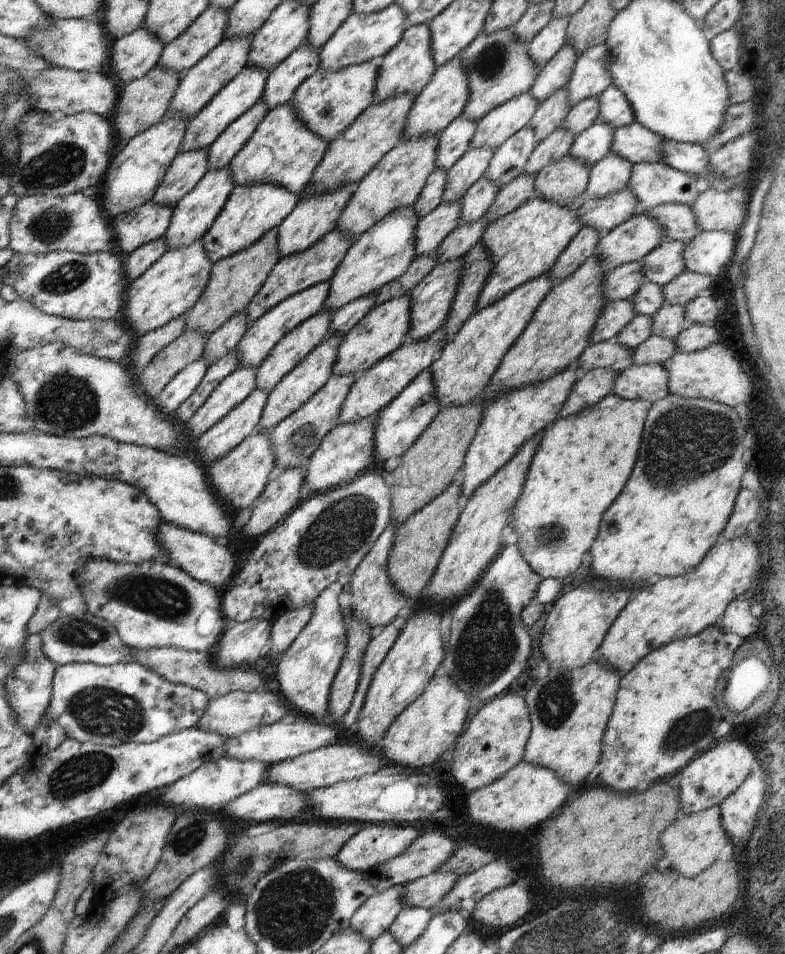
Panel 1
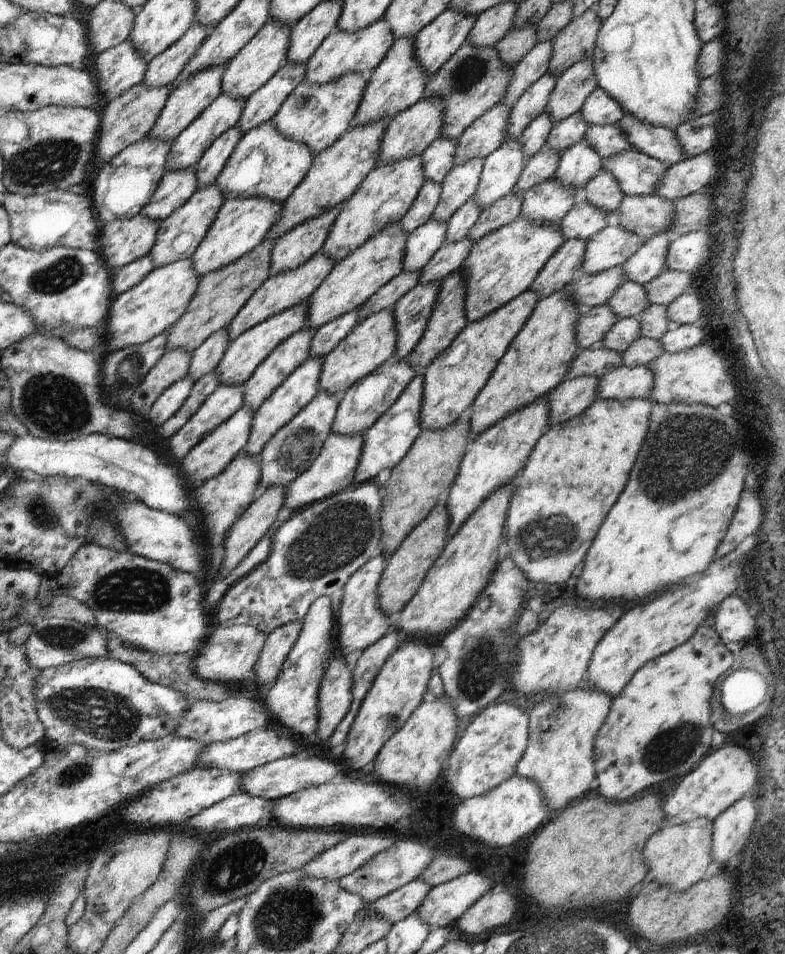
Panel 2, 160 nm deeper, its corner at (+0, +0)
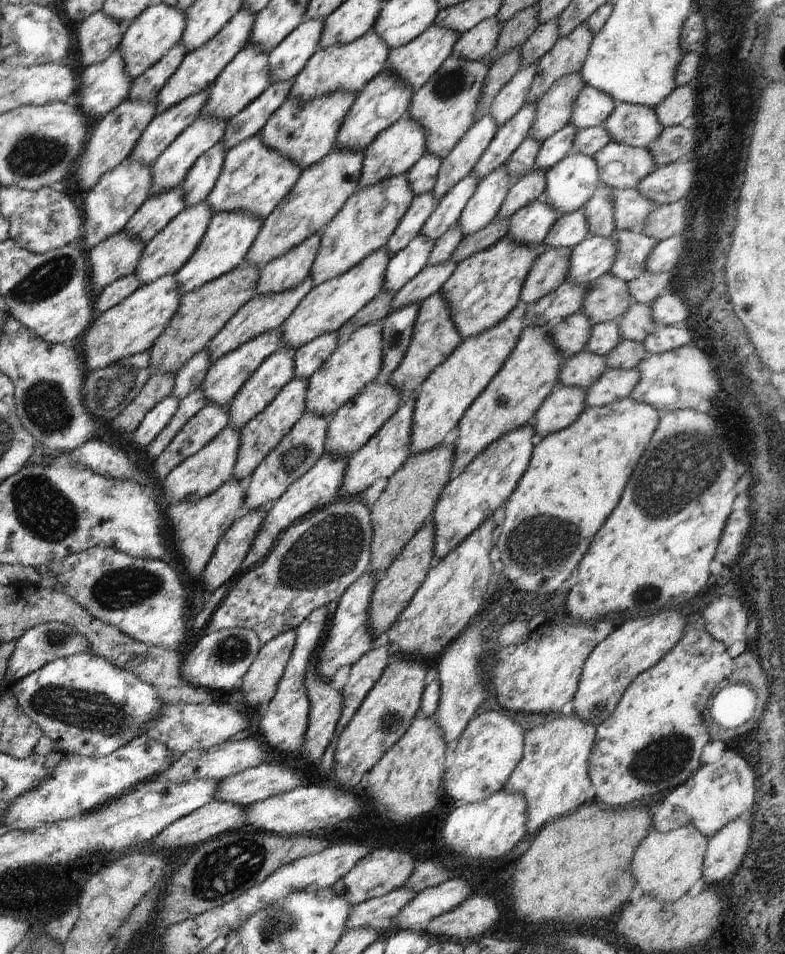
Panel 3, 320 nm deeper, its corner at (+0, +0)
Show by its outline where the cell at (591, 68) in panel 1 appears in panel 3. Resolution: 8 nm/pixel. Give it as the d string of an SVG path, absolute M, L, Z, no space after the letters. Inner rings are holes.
M580 73L559 78L537 102L537 109L529 132L535 142L543 143L568 123L576 95L586 85Z

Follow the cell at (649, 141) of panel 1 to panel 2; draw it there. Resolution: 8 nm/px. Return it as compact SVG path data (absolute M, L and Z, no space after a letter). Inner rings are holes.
M589 125L584 139L602 158L634 149L616 125Z

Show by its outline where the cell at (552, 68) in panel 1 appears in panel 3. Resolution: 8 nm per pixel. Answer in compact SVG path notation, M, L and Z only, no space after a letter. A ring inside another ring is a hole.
M527 102L504 126L498 128L492 142L471 170L478 183L504 165L510 155L526 140L536 109L537 102Z

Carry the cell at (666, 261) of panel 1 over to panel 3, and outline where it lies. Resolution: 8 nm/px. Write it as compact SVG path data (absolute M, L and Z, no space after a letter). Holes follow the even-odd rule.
M620 229L613 232L613 240L617 242L617 256L609 270L610 274L627 283L646 272L646 258L658 242L655 238L636 229Z

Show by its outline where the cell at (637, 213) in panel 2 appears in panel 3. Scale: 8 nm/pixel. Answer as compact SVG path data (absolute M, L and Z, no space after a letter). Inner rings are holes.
M612 189L613 217L617 230L640 230L648 213L656 207L636 189Z

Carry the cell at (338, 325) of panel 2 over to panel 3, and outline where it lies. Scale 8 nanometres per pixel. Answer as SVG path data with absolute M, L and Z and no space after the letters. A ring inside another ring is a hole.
M337 331L326 333L294 350L293 371L296 378L308 379L332 356L337 344Z

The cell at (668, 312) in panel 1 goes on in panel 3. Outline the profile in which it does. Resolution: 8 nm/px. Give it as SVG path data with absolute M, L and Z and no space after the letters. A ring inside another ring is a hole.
M632 303L618 320L618 324L622 340L639 343L659 328L647 303Z

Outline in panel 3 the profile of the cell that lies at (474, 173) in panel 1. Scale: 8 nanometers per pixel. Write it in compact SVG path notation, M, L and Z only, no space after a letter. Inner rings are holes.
M471 172L455 184L437 204L436 210L424 223L420 235L436 242L450 227L458 222L464 207L477 187L477 178Z

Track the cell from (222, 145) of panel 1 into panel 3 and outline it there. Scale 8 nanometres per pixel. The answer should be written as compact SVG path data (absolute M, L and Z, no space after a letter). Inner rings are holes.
M221 142L198 157L180 185L185 196L185 208L206 200L220 176L226 150Z

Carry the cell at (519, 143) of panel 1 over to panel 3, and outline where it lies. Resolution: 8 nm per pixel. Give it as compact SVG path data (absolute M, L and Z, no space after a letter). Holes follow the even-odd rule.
M506 164L499 166L477 184L474 194L453 227L459 228L463 237L482 230L495 220L511 185Z

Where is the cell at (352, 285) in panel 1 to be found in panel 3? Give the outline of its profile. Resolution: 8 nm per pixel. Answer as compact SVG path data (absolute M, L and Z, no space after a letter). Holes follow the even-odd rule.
M383 248L368 255L339 277L316 285L292 311L292 314L279 326L284 347L296 350L315 338L337 331L348 319L362 310L383 289L384 275L389 263L387 251Z

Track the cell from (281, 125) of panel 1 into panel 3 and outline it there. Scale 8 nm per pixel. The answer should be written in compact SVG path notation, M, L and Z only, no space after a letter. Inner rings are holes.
M254 135L226 151L220 176L205 201L214 214L238 211L265 219L292 190L301 172L302 168L290 158L270 150Z

